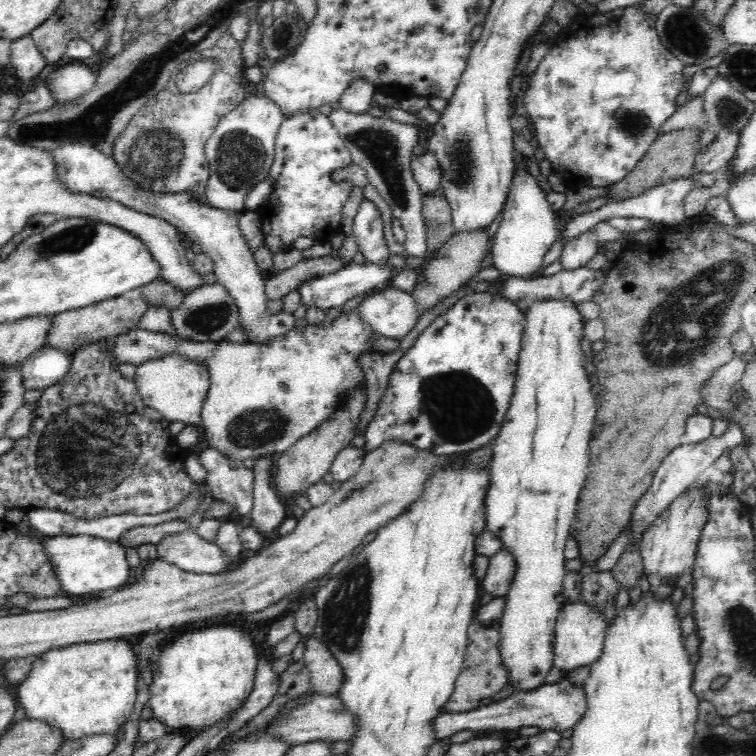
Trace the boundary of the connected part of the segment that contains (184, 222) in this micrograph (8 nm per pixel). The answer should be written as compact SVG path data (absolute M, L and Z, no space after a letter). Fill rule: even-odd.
M59 144L59 148L52 151L54 167L58 179L66 185L66 189L74 193L90 194L104 192L104 196L114 199L132 210L162 218L174 225L180 232L185 232L190 240L198 245L199 251L208 255L214 263L213 272L222 287L230 293L235 301L240 328L247 334L246 344L268 344L272 338L288 334L295 327L294 314L269 314L266 312L267 297L264 292L264 282L267 277L264 271L256 265L253 252L246 246L246 241L238 226L240 214L229 210L220 210L206 204L200 198L192 197L192 193L158 194L140 188L136 182L126 177L114 157L102 154L89 144Z

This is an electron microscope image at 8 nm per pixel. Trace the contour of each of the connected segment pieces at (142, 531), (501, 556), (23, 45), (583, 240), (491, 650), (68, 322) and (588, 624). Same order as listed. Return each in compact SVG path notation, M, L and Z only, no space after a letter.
M171 520L155 525L137 526L124 531L117 540L125 548L137 548L141 544L155 544L166 535L191 530L188 521Z
M500 549L489 557L488 570L480 582L480 592L489 592L491 598L505 597L514 581L514 555L506 549Z
M30 35L12 41L10 62L15 68L15 75L21 80L31 80L46 66Z
M609 221L599 222L574 240L564 243L559 258L562 269L572 270L585 267L594 258L594 255L598 254L598 248L606 242L621 238L623 238L622 232L618 232L616 227L612 226Z
M474 618L468 629L468 644L460 674L455 682L453 693L450 695L442 712L468 712L480 707L484 698L493 697L508 683L508 669L500 657L500 631L495 625L482 625Z
M120 295L92 306L86 306L86 308L66 310L66 312L54 316L46 344L62 352L74 354L92 342L106 340L120 334L128 334L133 329L137 329L138 322L142 321L148 308L149 304L144 298L126 298L126 296Z
M582 599L563 604L555 622L553 666L560 668L565 674L578 667L589 668L601 657L606 627L604 615Z

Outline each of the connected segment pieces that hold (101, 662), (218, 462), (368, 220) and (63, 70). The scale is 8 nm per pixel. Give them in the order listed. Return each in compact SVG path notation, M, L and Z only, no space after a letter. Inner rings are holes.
M113 638L52 649L39 655L18 685L18 702L24 708L26 718L44 721L60 729L64 741L75 741L86 735L115 735L118 728L127 722L134 708L137 684L138 670L133 641Z
M202 447L198 450L198 453L200 462L204 469L206 469L205 488L211 491L213 498L230 504L236 514L244 515L251 512L254 500L254 493L252 492L254 473L250 468L250 464L246 464L238 459L232 460L212 448Z
M364 198L354 217L352 233L366 261L387 265L389 251L384 239L384 222L380 213L372 201Z
M72 62L50 73L44 85L50 87L51 96L60 105L90 94L96 81L97 75L88 66Z

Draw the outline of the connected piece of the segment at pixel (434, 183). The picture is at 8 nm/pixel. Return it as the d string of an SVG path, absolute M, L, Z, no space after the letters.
M425 150L423 154L414 155L411 160L414 178L420 187L422 198L432 193L440 192L441 168L435 154Z

